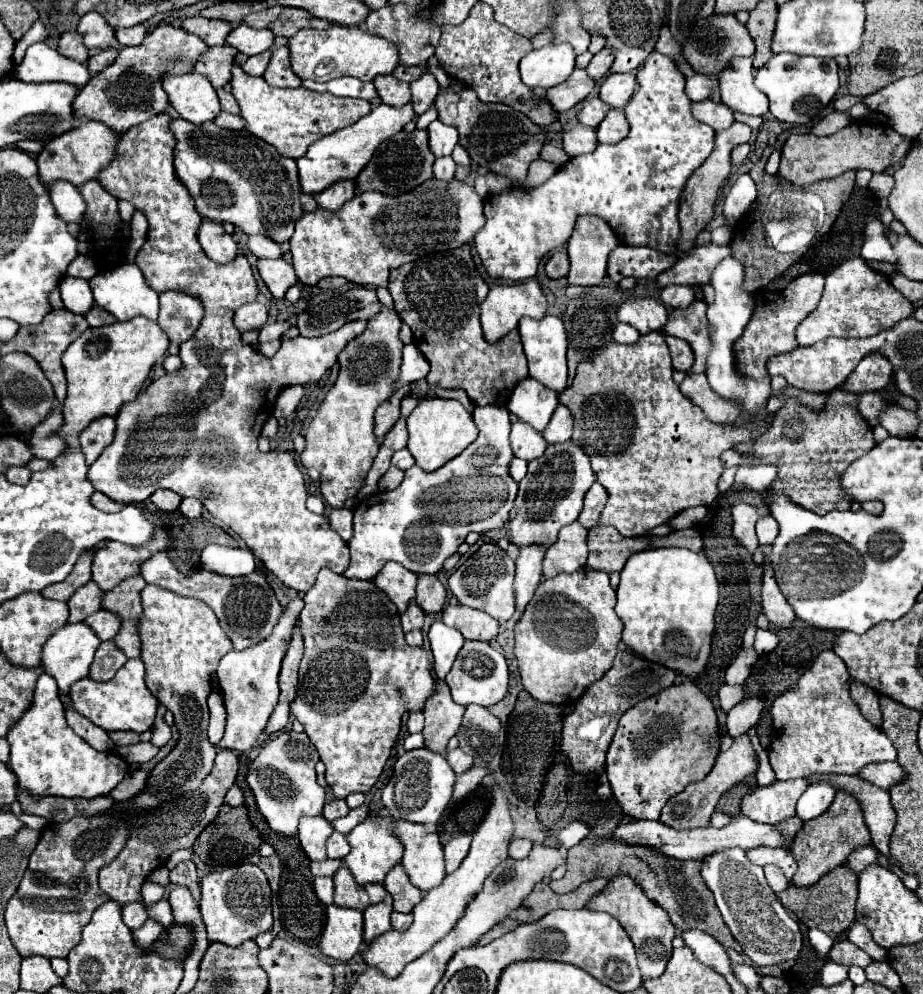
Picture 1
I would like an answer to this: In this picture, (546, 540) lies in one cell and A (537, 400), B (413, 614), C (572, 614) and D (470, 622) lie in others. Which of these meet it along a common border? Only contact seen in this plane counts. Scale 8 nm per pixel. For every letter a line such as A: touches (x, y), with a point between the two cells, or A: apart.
A: touches (513, 504)
B: apart
C: apart
D: apart

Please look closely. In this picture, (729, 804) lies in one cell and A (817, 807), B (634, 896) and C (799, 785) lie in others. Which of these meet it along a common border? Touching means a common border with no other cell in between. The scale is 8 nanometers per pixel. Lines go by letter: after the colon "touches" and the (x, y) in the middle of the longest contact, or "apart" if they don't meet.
A: apart
B: apart
C: touches (744, 797)

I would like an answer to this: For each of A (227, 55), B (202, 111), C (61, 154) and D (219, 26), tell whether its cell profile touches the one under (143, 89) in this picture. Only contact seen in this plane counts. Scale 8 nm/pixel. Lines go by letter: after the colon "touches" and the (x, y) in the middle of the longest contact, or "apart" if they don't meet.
A: touches (197, 58)
B: touches (171, 74)
C: touches (104, 123)
D: touches (194, 35)

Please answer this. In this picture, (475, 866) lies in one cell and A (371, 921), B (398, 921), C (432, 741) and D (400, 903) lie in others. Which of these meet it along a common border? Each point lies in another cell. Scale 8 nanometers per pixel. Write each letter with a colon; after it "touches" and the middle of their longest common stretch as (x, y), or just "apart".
A: touches (378, 936)
B: touches (405, 929)
C: apart
D: touches (417, 903)

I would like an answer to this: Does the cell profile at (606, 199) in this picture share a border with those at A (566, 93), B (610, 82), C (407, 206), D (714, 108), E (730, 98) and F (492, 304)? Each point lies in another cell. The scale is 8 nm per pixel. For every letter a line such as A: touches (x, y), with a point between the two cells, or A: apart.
A: apart
B: touches (633, 91)
C: touches (485, 220)
D: touches (700, 121)
E: apart
F: touches (502, 281)

